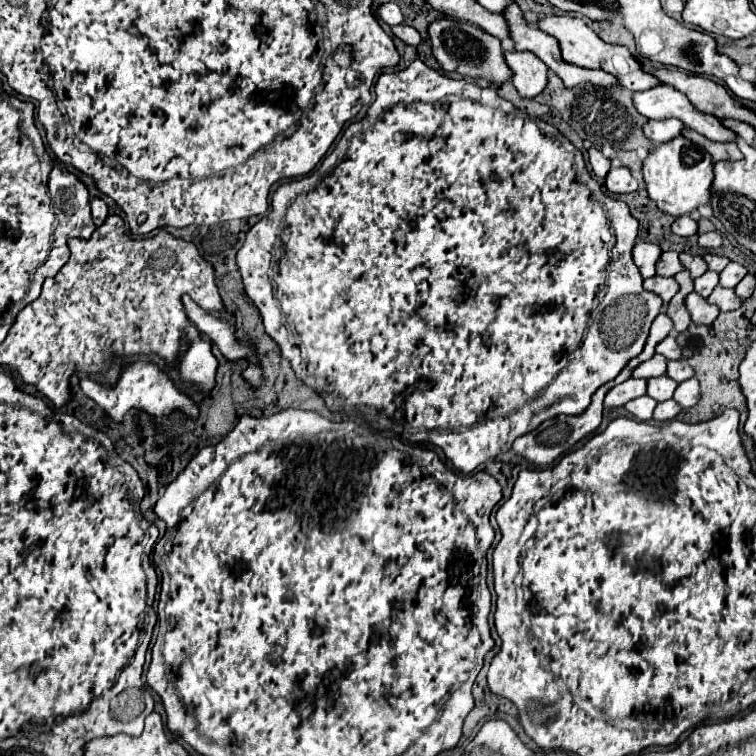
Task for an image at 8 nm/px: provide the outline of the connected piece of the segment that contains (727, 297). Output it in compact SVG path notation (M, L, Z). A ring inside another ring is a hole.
M717 286L715 292L711 292L711 296L707 298L707 302L719 306L719 310L725 312L725 310L735 310L735 308L739 308L741 298L737 298L731 288L721 288L721 286Z

